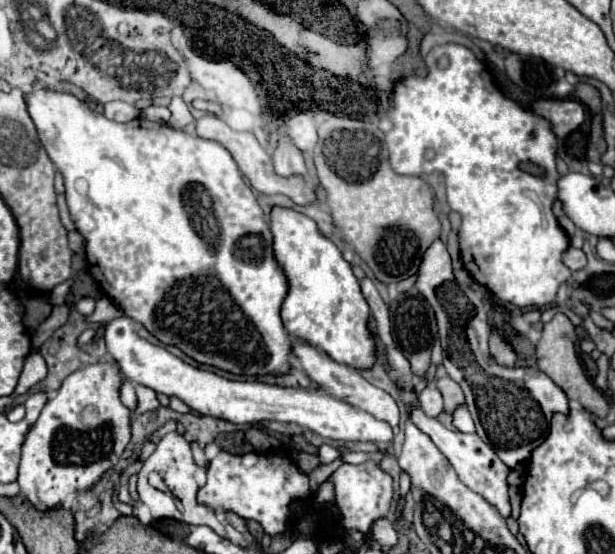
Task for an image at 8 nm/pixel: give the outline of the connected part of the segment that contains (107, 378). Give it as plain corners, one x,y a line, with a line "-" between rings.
101,361
83,367
81,371
71,373
59,393
49,399
49,403
43,407
39,419
35,421
33,429
29,431
23,453
21,453
21,465
19,465
19,477
17,483
21,487
21,493
31,501
33,507
39,511
53,509
61,505
61,501
79,489
89,489
99,481
99,477
117,465
117,461
123,455
123,449
129,443
131,437
131,411
121,403
121,385
125,377
117,365
117,361

